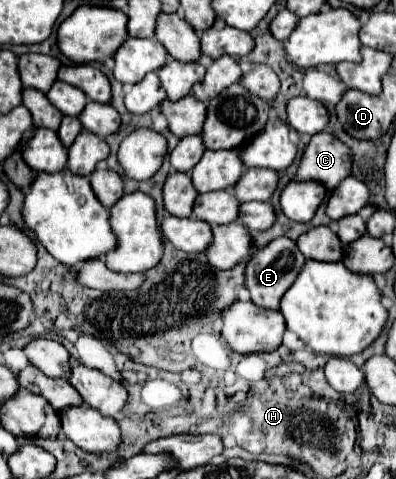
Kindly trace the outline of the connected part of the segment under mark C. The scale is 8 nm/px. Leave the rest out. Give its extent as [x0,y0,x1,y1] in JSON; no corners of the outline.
[297,134,351,190]

